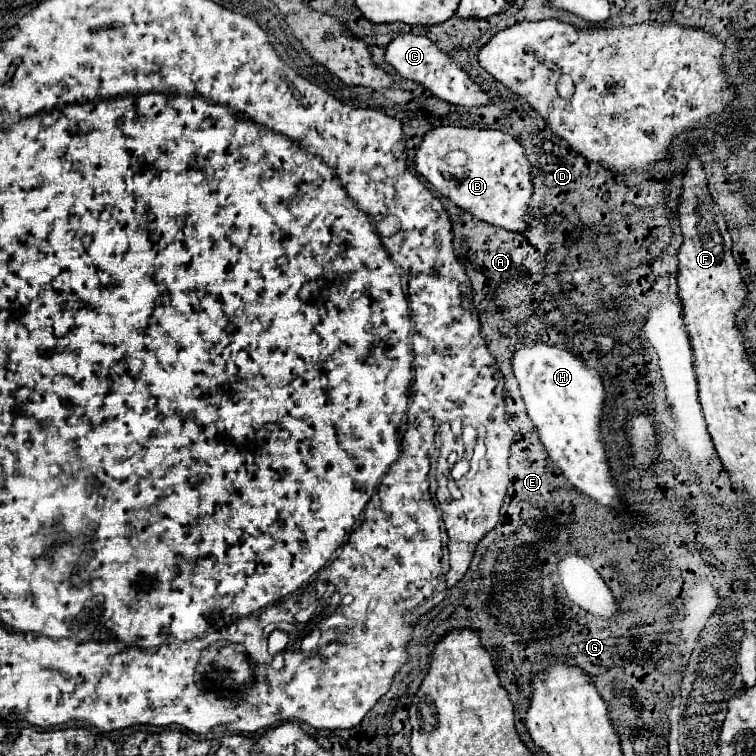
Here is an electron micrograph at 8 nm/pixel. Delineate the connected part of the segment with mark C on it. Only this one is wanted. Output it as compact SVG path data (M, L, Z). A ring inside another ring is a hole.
M397 35L385 51L387 63L405 79L417 81L425 85L435 97L453 103L453 105L463 105L463 107L473 107L473 105L487 105L491 103L491 97L469 77L469 73L459 67L459 63L453 61L449 53L439 49L431 39L425 35Z

